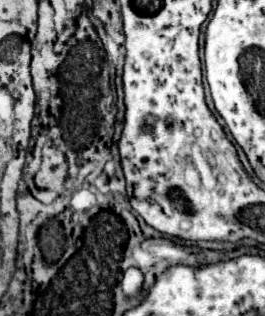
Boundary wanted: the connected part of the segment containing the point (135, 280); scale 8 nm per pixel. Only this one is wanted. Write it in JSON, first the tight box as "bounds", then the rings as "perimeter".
{"bounds":[122,268,142,296],"perimeter":[[[128,268],[124,272],[124,280],[122,280],[122,288],[126,292],[126,296],[136,296],[142,290],[142,272],[138,268]]]}

